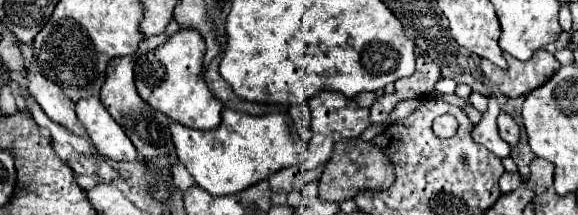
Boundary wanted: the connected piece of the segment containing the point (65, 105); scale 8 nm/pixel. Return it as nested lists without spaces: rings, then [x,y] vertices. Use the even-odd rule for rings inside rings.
[[[28,71],[26,81],[28,81],[28,91],[36,97],[42,111],[54,123],[62,125],[70,133],[76,133],[74,129],[78,125],[78,117],[74,111],[74,103],[64,95],[64,91],[58,85],[54,85],[52,81],[44,79],[38,71]]]

